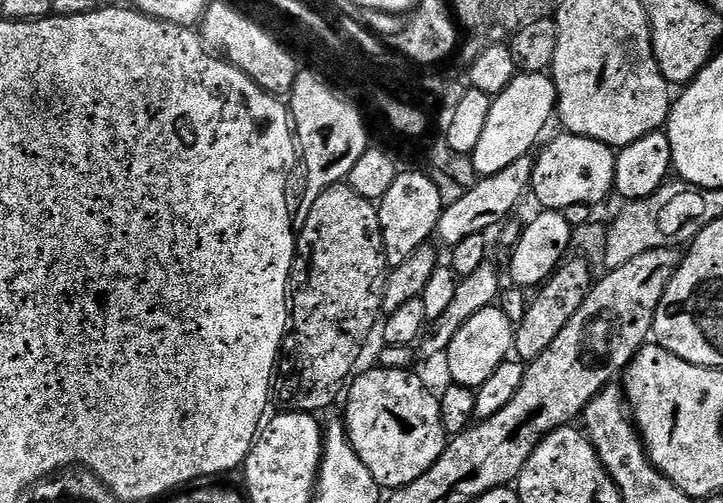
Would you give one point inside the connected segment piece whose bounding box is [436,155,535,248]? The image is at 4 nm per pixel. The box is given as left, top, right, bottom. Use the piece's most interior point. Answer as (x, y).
(485, 204)

